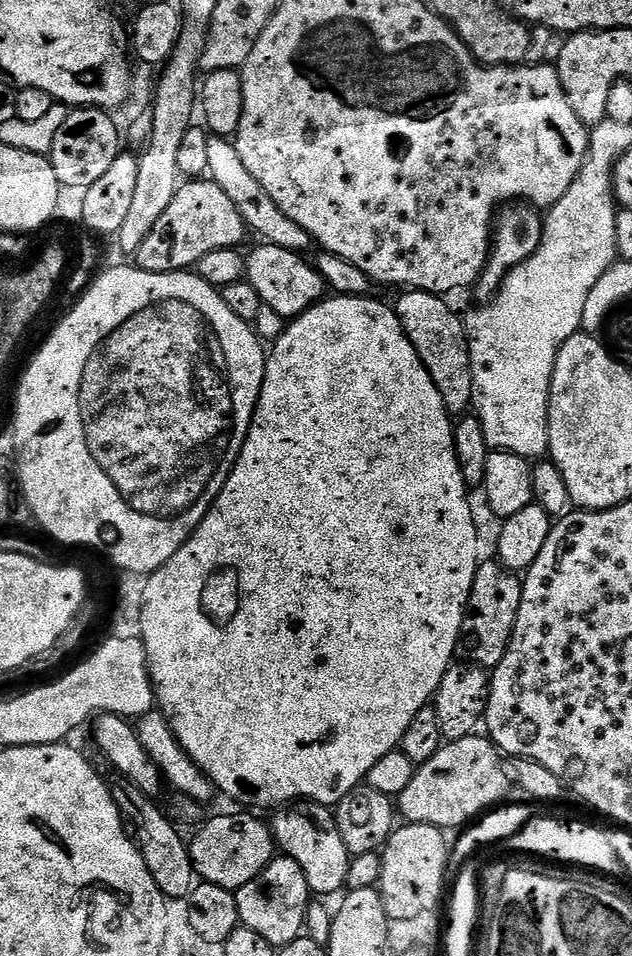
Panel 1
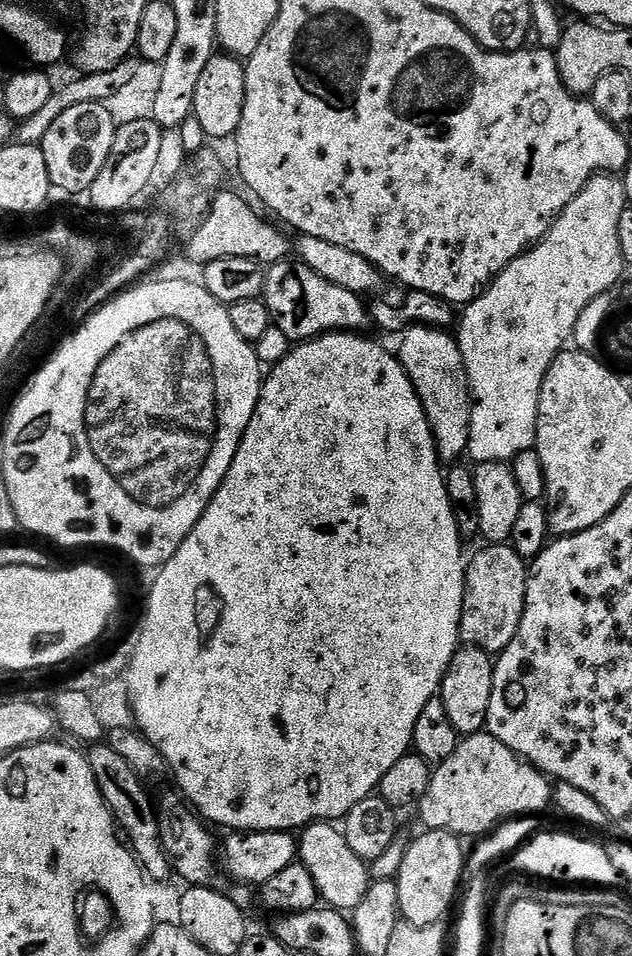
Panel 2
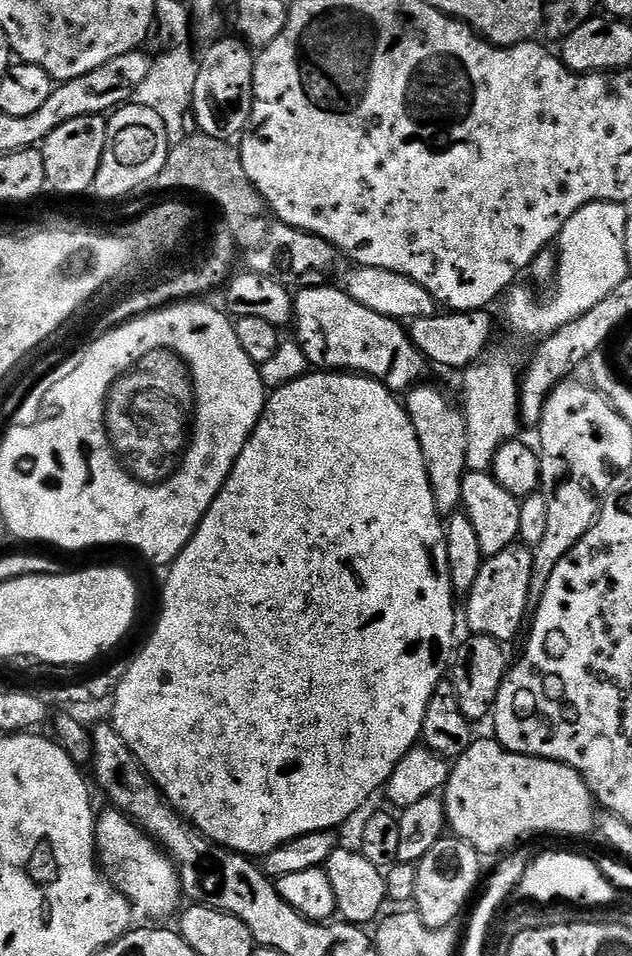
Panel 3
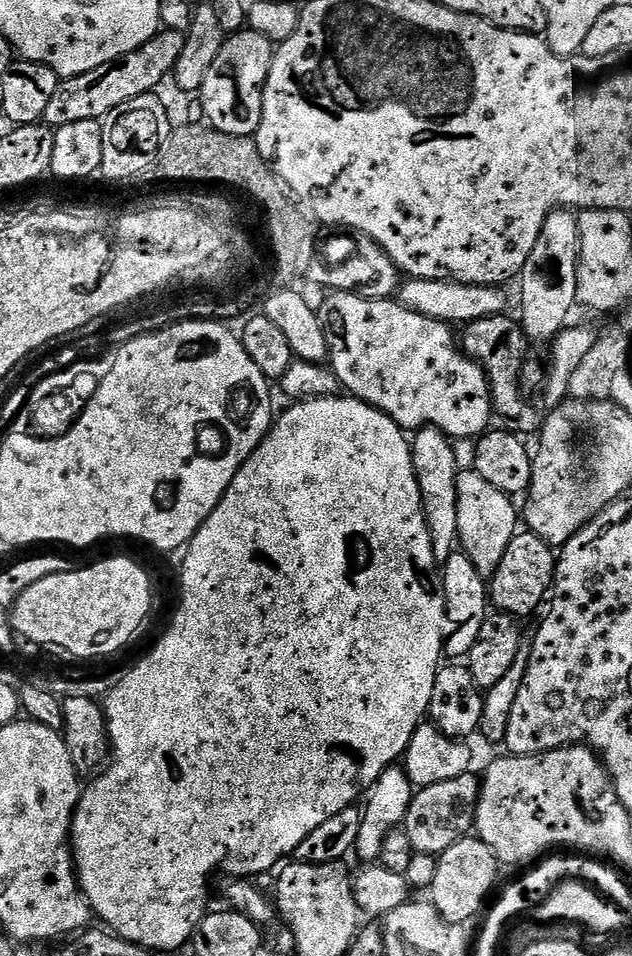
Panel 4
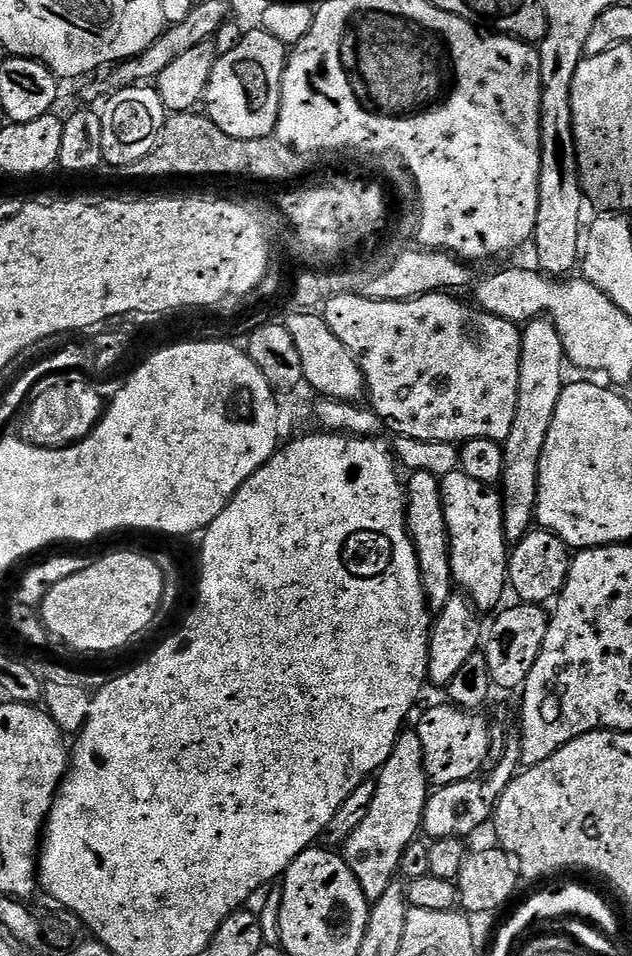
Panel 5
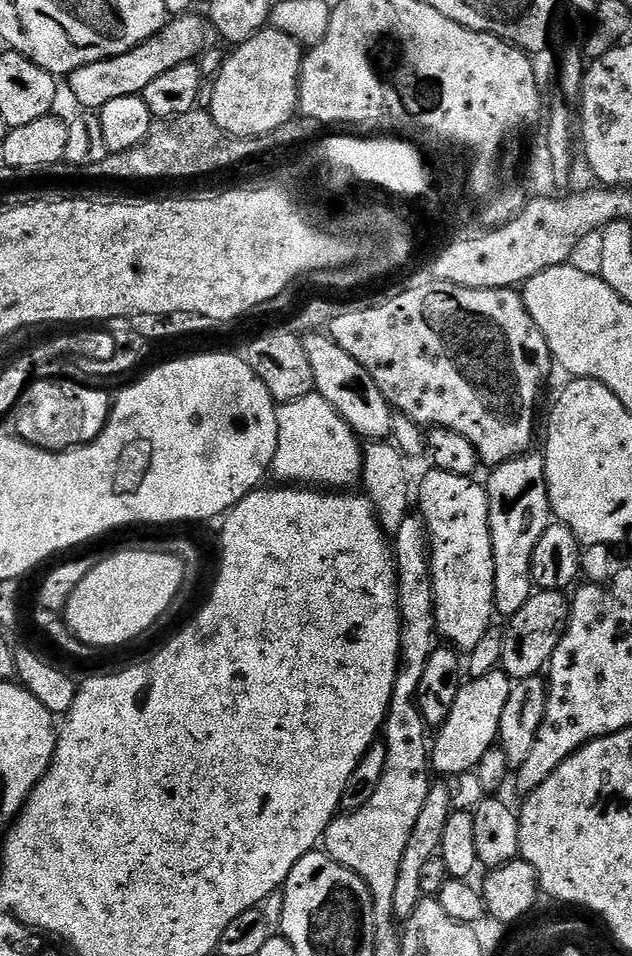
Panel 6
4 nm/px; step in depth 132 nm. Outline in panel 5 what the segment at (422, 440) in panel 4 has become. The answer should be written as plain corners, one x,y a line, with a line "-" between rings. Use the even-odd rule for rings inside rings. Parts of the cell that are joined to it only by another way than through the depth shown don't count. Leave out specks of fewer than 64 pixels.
414,472
406,480
406,503
404,513
406,514
406,526
412,539
412,545
418,558
418,570
422,578
424,593
428,599
428,611
438,614
446,602
454,594
454,581
450,570
450,534
446,526
446,510
442,506
442,490
440,489
441,477
430,474
429,472

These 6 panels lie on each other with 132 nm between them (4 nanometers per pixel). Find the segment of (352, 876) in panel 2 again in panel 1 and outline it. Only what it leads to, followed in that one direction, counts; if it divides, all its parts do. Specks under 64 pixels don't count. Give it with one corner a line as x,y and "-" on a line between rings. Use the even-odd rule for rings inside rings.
292,806
277,812
280,813
276,821
270,824
272,835
276,837
276,847
283,855
298,862
298,866
302,866
309,893
320,898
327,898
335,892
343,893
348,882
350,857
346,842
342,842
342,834
338,834
336,829
333,813
324,806

